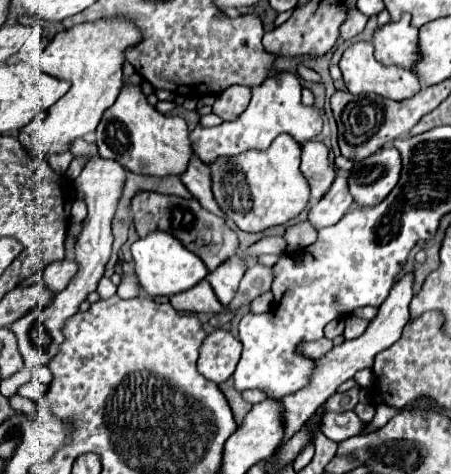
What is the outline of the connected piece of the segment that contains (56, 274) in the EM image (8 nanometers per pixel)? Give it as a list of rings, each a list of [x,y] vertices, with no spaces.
[[[63,259],[63,261],[53,261],[51,265],[47,265],[45,269],[45,279],[43,285],[49,287],[53,293],[61,291],[67,287],[69,279],[75,275],[77,271],[77,263],[73,259]]]

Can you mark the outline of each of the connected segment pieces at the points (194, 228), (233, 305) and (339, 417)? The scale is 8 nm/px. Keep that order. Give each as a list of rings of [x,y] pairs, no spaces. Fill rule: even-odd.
[[[139,191],[131,199],[131,213],[133,213],[133,225],[137,229],[139,237],[149,235],[151,231],[167,231],[175,235],[189,251],[193,251],[201,261],[207,265],[209,271],[213,271],[219,263],[223,263],[227,257],[235,255],[239,251],[237,235],[235,231],[225,223],[225,219],[209,213],[207,209],[201,209],[197,201],[183,199],[177,195],[163,195],[155,191]],[[151,213],[151,223],[143,223],[143,215]]]
[[[251,265],[241,279],[241,285],[233,297],[233,301],[227,305],[227,309],[239,309],[247,307],[255,297],[271,291],[271,281],[273,281],[273,271],[271,267],[263,265]]]
[[[345,411],[345,413],[327,413],[325,423],[321,425],[321,431],[331,441],[339,443],[347,437],[359,435],[365,427],[367,427],[367,423],[361,421],[353,411]]]

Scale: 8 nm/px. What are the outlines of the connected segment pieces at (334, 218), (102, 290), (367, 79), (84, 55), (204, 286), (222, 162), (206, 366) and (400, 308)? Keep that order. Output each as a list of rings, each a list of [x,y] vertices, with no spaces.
[[[339,175],[333,181],[329,193],[325,193],[325,197],[321,197],[321,201],[317,201],[317,205],[309,209],[309,223],[315,229],[335,225],[345,215],[345,211],[351,207],[351,203],[353,199],[347,191],[347,177]]]
[[[103,277],[97,287],[97,293],[102,299],[107,299],[116,294],[117,286],[115,286],[110,278]]]
[[[369,41],[353,43],[343,53],[343,57],[339,61],[339,69],[343,71],[343,81],[345,81],[347,89],[349,89],[349,93],[353,93],[353,95],[359,95],[359,93],[375,93],[375,95],[381,95],[381,97],[387,97],[387,99],[401,101],[401,99],[407,99],[407,97],[415,95],[421,89],[417,77],[411,71],[397,69],[397,67],[391,67],[391,65],[381,65],[373,57],[373,45]]]
[[[103,19],[97,23],[75,25],[73,29],[55,35],[55,39],[41,53],[37,67],[59,81],[69,81],[71,89],[49,109],[41,124],[36,124],[33,119],[19,130],[17,139],[29,157],[39,159],[43,153],[65,153],[75,139],[97,129],[103,111],[111,107],[119,95],[119,87],[123,83],[123,51],[137,41],[141,41],[141,33],[125,19]]]
[[[201,281],[193,289],[173,295],[171,305],[175,311],[189,311],[189,313],[211,313],[211,315],[215,315],[215,313],[223,311],[223,305],[217,299],[209,281]]]
[[[283,133],[265,151],[239,153],[237,157],[219,157],[209,165],[213,197],[221,211],[243,231],[263,231],[299,215],[309,201],[309,185],[299,169],[301,145]]]
[[[217,329],[205,337],[199,349],[197,369],[211,381],[223,383],[235,371],[241,357],[241,341],[225,329]]]
[[[407,273],[403,279],[399,279],[389,297],[385,299],[385,305],[381,305],[381,309],[377,311],[377,315],[369,321],[365,333],[357,339],[351,339],[351,341],[345,341],[343,345],[339,347],[333,347],[325,357],[317,359],[317,367],[315,367],[315,373],[311,377],[311,383],[303,389],[299,389],[297,393],[293,395],[287,395],[281,401],[283,405],[283,417],[285,417],[285,439],[287,441],[291,435],[287,435],[287,431],[299,431],[307,421],[309,417],[337,391],[337,387],[341,383],[345,383],[347,379],[351,379],[357,371],[365,369],[365,367],[373,367],[373,361],[375,361],[375,355],[381,353],[383,349],[391,347],[399,337],[401,337],[401,331],[405,327],[405,323],[409,321],[409,303],[413,299],[413,273]]]

